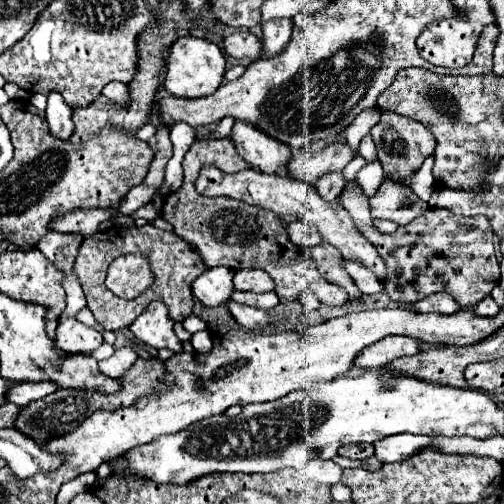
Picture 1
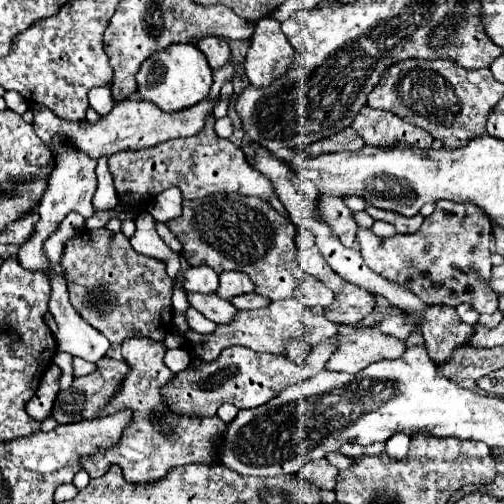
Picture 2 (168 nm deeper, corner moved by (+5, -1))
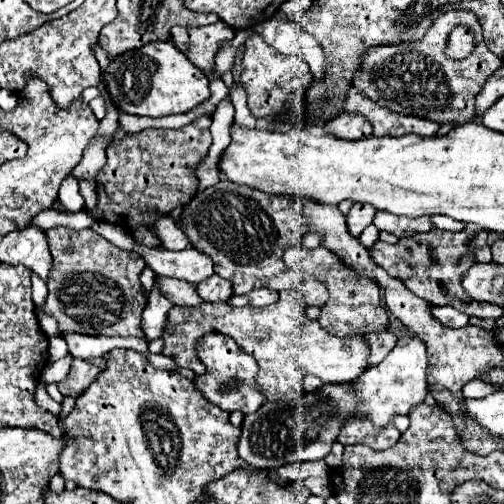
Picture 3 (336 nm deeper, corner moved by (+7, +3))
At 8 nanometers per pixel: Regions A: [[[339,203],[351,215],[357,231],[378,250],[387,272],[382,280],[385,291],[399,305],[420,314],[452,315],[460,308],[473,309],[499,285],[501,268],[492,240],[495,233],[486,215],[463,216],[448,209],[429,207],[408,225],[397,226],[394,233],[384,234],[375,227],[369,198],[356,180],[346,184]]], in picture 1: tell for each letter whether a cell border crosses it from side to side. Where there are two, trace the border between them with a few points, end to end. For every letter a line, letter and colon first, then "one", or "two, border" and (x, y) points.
A: two, border (408, 307), (421, 298), (436, 292), (446, 292), (460, 307)

